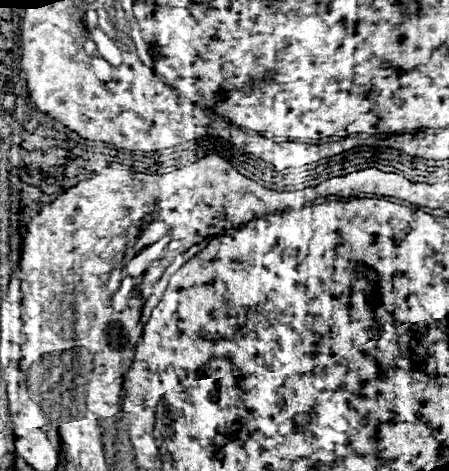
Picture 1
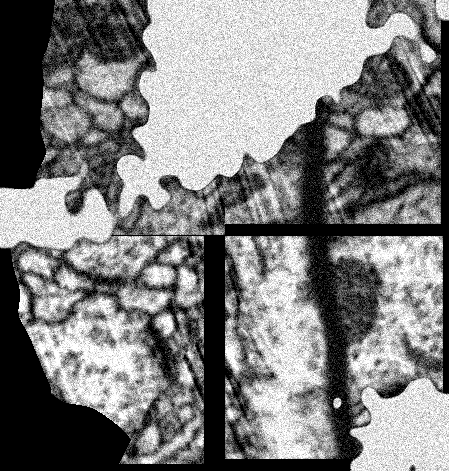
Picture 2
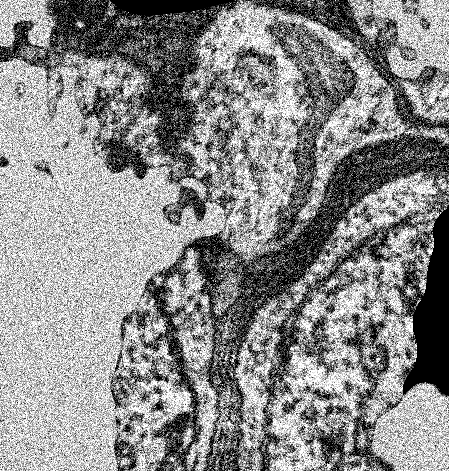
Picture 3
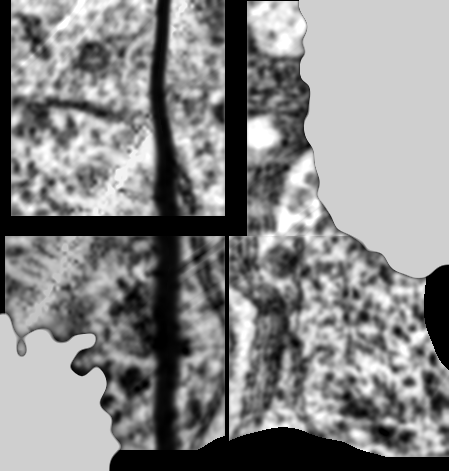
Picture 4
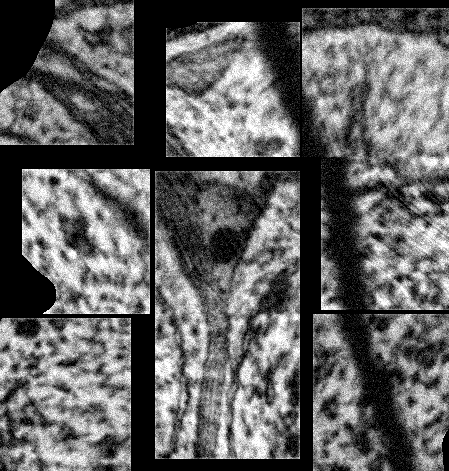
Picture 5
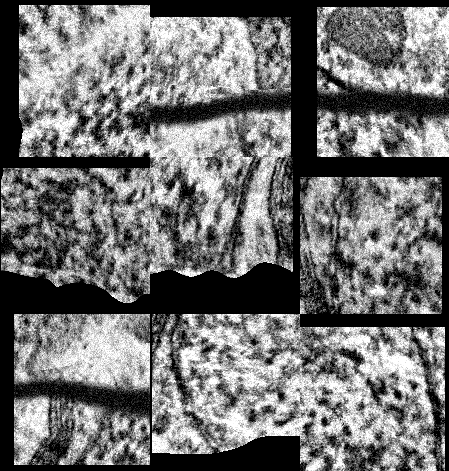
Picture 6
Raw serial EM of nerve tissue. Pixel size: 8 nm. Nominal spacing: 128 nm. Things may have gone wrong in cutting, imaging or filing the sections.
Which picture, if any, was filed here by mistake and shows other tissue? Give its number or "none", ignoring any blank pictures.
2

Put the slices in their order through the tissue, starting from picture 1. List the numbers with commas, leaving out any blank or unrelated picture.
1, 6, 4, 5, 3

